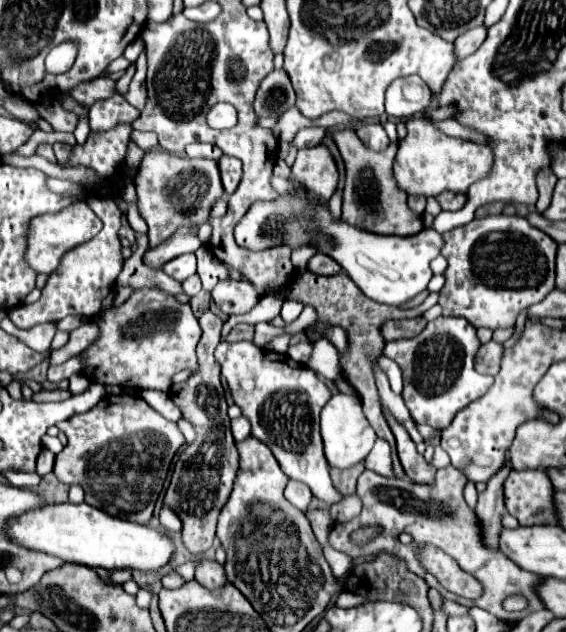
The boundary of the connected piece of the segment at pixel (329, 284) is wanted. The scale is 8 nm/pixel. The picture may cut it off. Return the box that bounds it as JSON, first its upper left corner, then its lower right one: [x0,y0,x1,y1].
[290,269,438,479]

